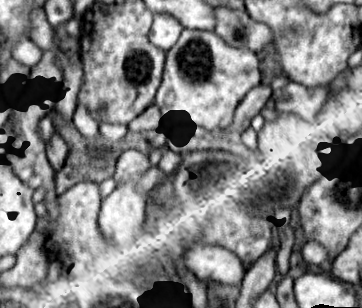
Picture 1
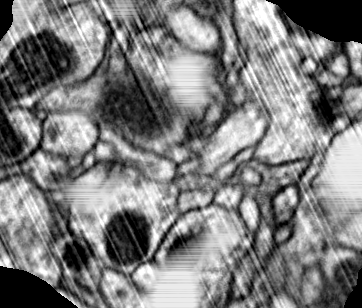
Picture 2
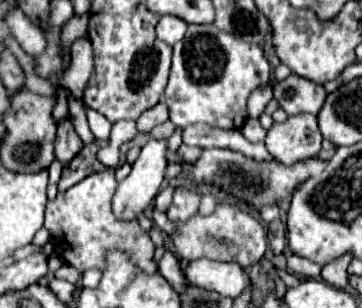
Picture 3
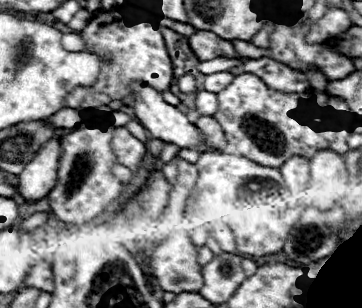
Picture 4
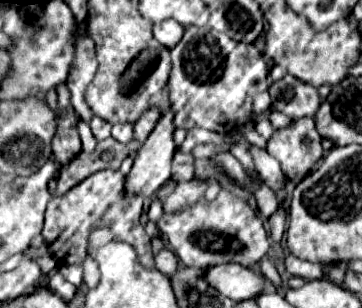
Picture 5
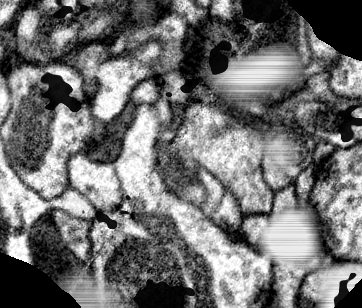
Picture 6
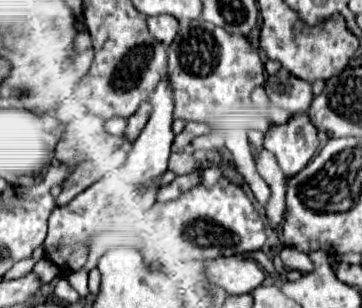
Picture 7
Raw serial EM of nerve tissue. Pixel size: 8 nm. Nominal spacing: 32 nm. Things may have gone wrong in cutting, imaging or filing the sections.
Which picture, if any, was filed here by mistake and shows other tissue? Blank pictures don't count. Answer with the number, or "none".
6

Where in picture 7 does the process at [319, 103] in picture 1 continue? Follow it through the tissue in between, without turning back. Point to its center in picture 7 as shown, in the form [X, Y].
[292, 95]

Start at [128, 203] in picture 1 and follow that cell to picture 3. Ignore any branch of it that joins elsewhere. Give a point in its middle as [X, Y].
[137, 191]

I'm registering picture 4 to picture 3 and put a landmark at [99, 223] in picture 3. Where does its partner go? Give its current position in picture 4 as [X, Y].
[122, 60]

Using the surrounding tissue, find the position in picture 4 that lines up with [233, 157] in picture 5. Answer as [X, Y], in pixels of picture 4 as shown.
[159, 209]

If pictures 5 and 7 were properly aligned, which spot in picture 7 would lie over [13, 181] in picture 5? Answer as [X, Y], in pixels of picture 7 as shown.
[17, 189]

